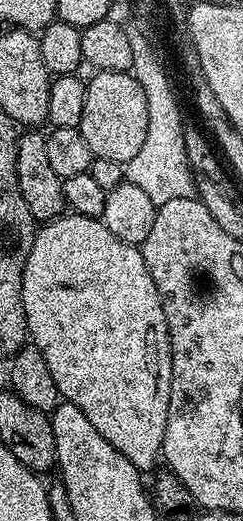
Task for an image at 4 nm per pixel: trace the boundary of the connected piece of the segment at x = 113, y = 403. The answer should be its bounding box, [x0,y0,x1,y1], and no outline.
[22,212,172,471]

